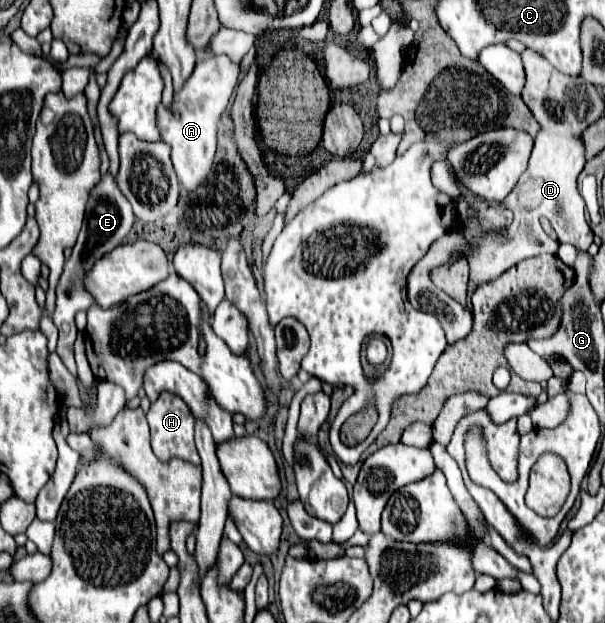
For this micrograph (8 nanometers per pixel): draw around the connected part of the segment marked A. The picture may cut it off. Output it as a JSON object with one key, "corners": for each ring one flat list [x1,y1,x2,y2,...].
{"corners":[[210,55,196,63,190,79,174,95,172,111,164,109,164,105,158,107,158,127,162,141,166,141,172,147,172,163,178,181,188,193,196,193,208,181,216,155,216,123,228,107,238,79,240,63,230,63,226,55]]}

